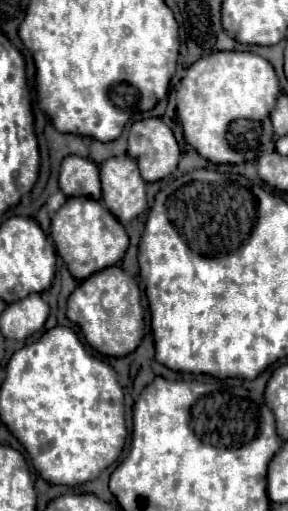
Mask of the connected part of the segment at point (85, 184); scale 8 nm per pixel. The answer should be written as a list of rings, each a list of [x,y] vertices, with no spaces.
[[[68,155],[62,161],[60,169],[60,189],[66,197],[74,195],[86,195],[96,201],[102,199],[100,191],[100,177],[98,177],[98,165],[90,159]]]

